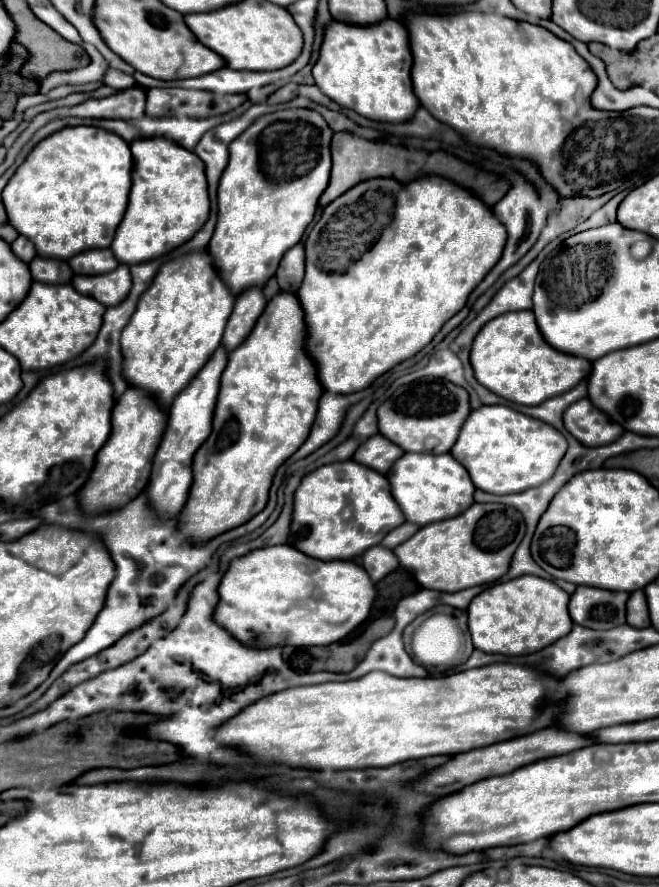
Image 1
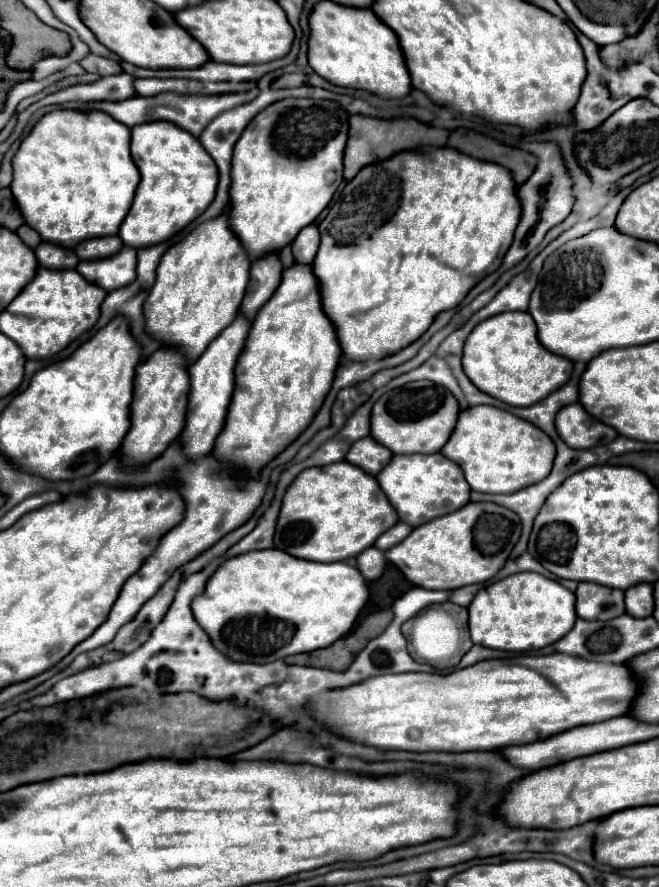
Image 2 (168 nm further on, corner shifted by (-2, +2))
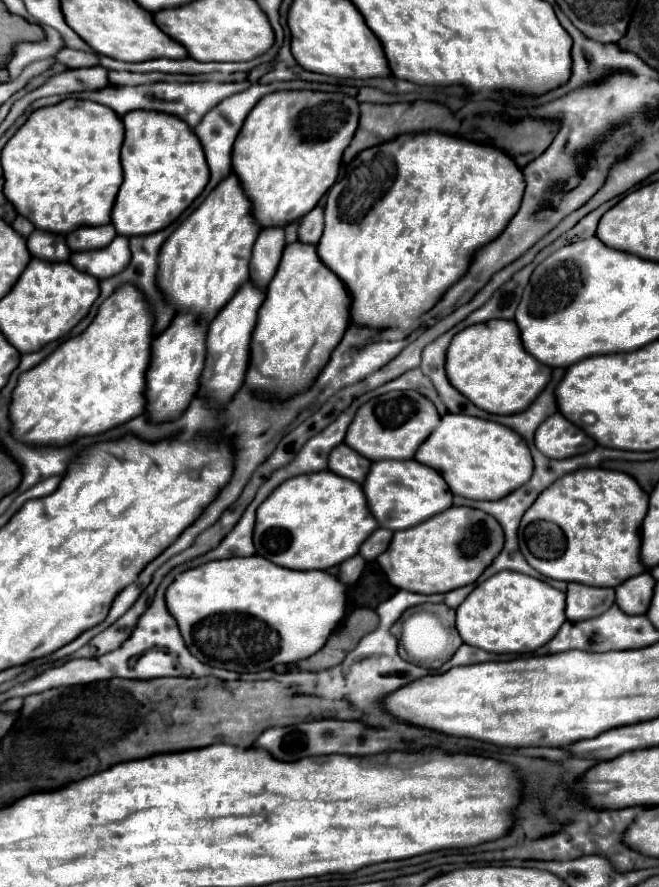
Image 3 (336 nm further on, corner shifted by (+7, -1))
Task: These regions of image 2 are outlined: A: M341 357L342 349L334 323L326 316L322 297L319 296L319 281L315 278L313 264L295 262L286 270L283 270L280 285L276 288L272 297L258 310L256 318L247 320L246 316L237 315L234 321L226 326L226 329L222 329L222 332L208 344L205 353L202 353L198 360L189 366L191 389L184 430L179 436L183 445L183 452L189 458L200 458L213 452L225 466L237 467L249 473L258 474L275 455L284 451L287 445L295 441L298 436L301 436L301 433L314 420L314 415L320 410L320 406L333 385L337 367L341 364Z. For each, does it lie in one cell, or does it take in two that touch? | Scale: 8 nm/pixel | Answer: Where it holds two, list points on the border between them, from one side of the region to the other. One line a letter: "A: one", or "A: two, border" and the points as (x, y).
A: two, border (253, 320), (235, 364), (231, 401), (227, 408), (225, 422), (215, 439), (213, 451)

